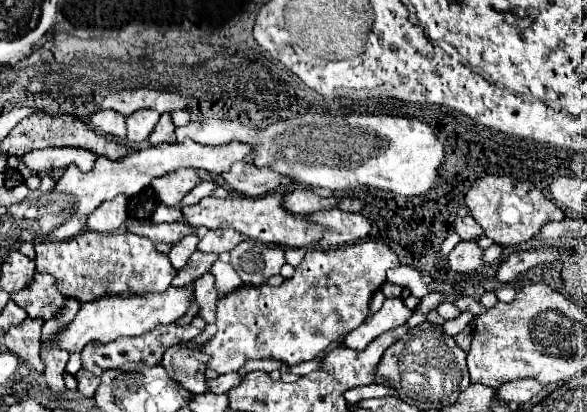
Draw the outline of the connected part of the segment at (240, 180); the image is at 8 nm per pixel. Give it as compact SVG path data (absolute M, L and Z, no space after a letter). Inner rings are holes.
M250 162L232 164L228 174L222 174L222 178L228 182L230 188L244 196L264 196L280 190L286 182L284 174L272 168L258 168Z

